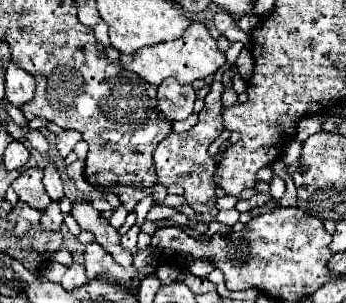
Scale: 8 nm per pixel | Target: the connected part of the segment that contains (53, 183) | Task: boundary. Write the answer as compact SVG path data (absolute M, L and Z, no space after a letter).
M51 164L51 166L47 166L43 172L45 172L43 182L45 182L47 194L51 196L51 200L53 200L53 202L59 202L59 200L65 196L65 192L63 192L63 182L61 182L61 176L59 176L57 166L55 166L55 164Z

